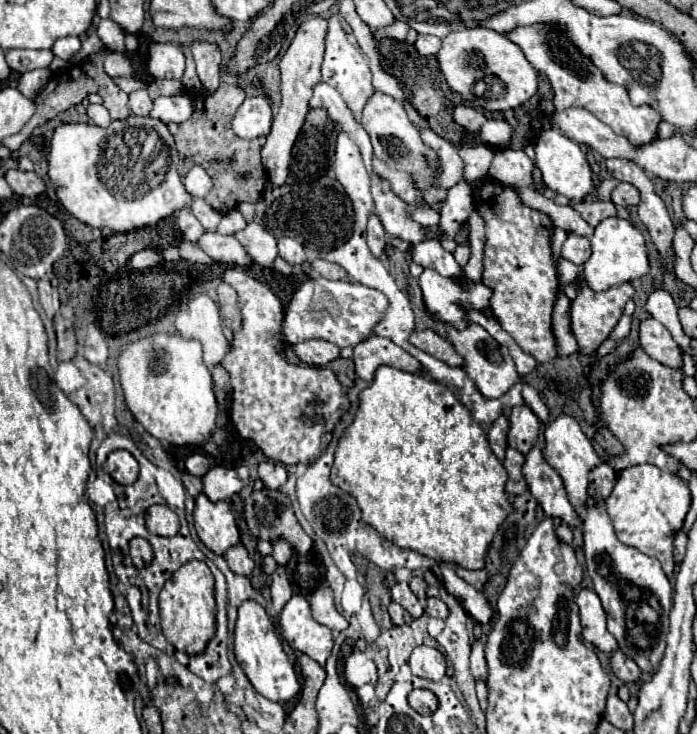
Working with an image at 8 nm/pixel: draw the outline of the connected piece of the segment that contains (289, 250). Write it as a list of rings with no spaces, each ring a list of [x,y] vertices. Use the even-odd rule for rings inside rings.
[[[282,237],[278,239],[278,251],[280,251],[280,257],[292,265],[302,265],[306,263],[306,255],[304,255],[304,247],[296,241],[296,239],[290,239],[290,237]]]

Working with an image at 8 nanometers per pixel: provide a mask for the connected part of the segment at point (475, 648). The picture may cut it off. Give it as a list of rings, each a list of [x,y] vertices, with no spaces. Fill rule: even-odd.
[[[474,641],[474,643],[472,643],[472,653],[470,653],[470,669],[472,669],[474,679],[486,681],[488,667],[486,667],[486,659],[484,659],[484,645],[482,645],[482,641]]]

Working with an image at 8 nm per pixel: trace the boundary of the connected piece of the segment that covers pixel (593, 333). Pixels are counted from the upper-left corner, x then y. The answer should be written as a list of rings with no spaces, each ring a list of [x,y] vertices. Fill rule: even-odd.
[[[578,279],[578,283],[580,283],[580,291],[578,291],[576,299],[572,301],[572,333],[576,337],[576,343],[578,343],[578,349],[582,351],[582,355],[590,355],[602,345],[602,341],[610,335],[610,331],[618,323],[626,301],[632,299],[632,295],[634,295],[634,287],[630,283],[622,283],[622,285],[614,285],[606,291],[590,291],[590,287],[584,279]]]

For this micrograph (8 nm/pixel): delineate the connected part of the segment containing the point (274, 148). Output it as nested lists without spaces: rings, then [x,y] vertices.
[[[310,17],[306,19],[298,31],[296,37],[292,41],[292,45],[288,47],[288,51],[284,53],[284,57],[280,59],[280,73],[282,73],[282,103],[278,113],[274,115],[272,121],[272,131],[266,137],[266,145],[262,149],[262,163],[268,171],[268,177],[274,185],[284,185],[286,177],[288,177],[288,165],[292,159],[292,147],[296,143],[296,137],[304,125],[306,113],[310,109],[310,95],[312,95],[312,87],[314,83],[320,81],[320,65],[322,65],[322,51],[324,51],[324,37],[326,37],[326,19],[322,17]]]

